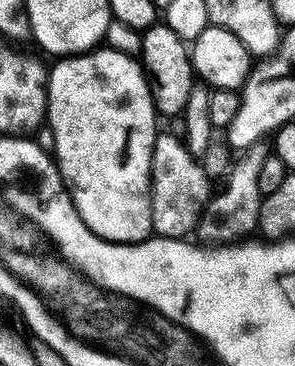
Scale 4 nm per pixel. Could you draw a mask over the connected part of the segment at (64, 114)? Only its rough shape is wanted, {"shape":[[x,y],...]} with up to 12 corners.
{"shape":[[136,57],[54,61],[46,127],[79,217],[152,235],[157,113]]}

